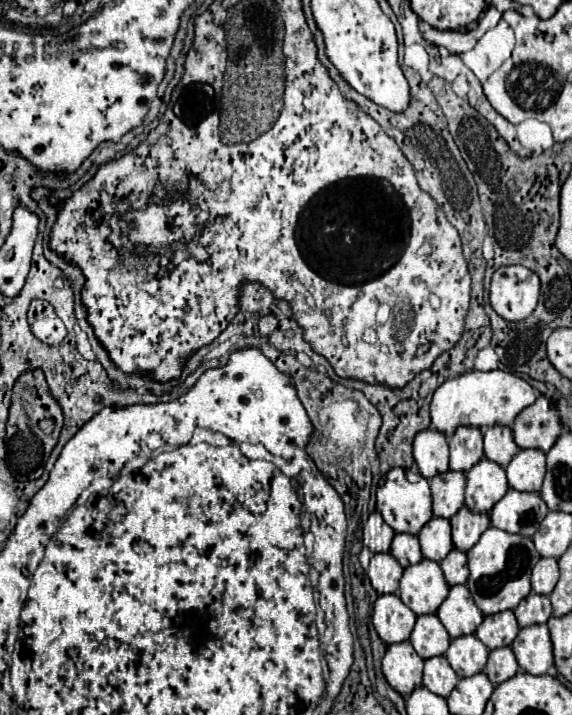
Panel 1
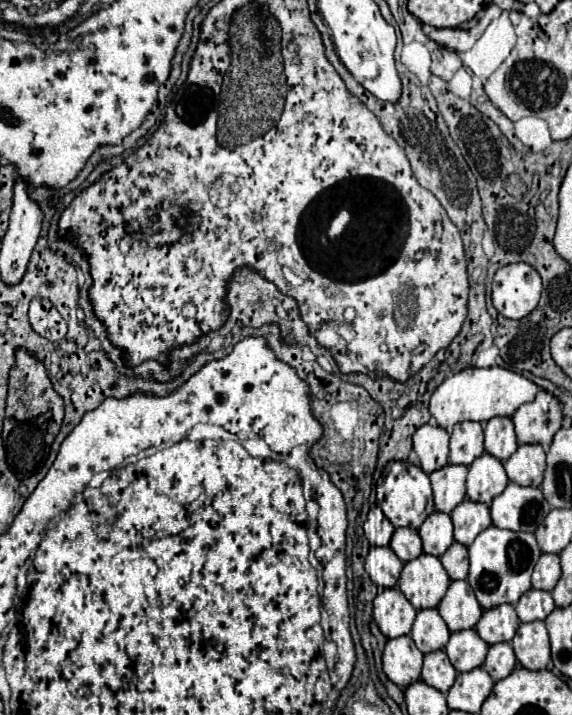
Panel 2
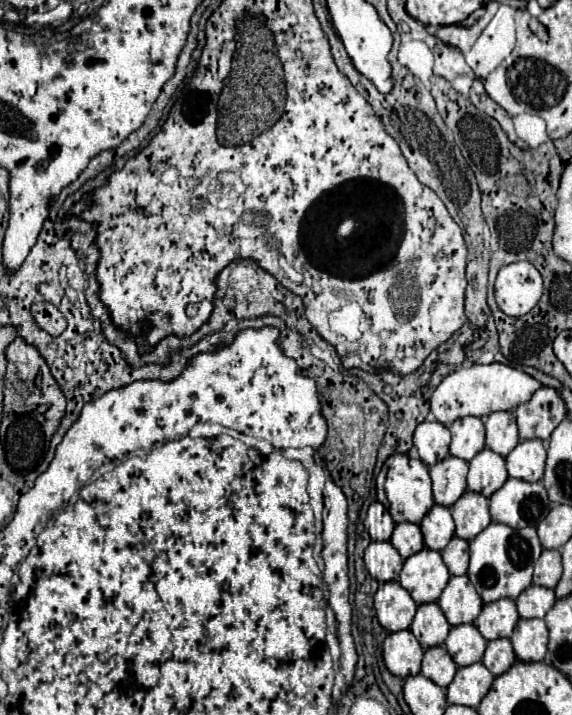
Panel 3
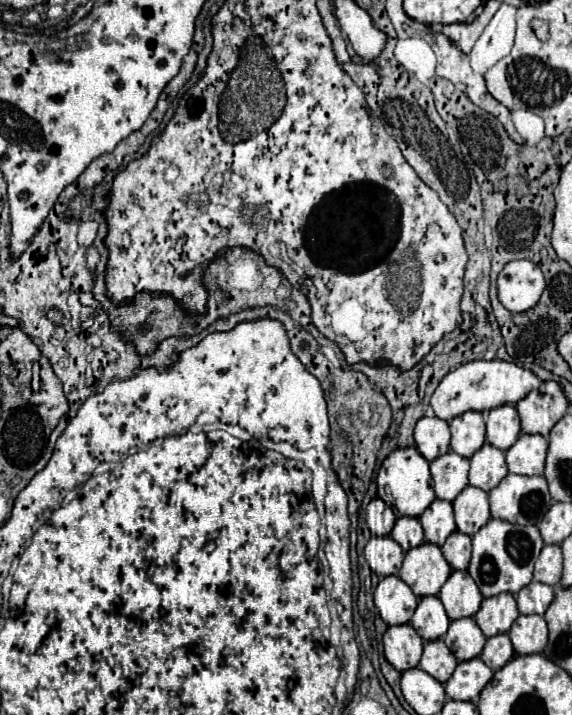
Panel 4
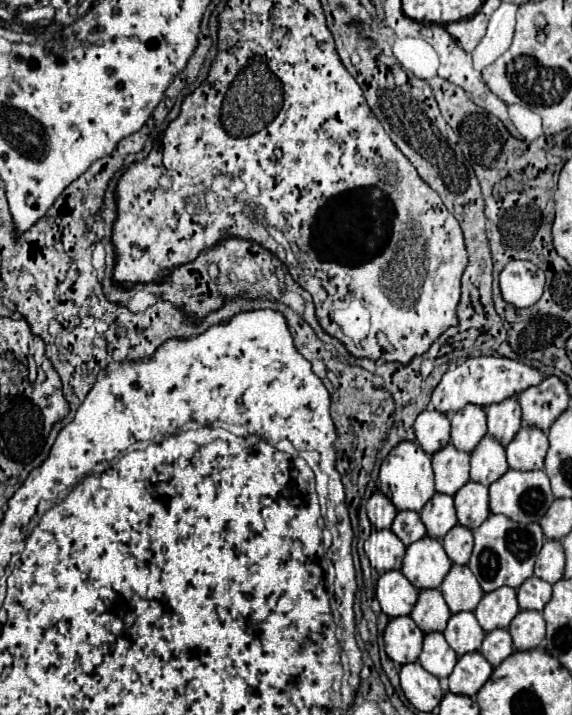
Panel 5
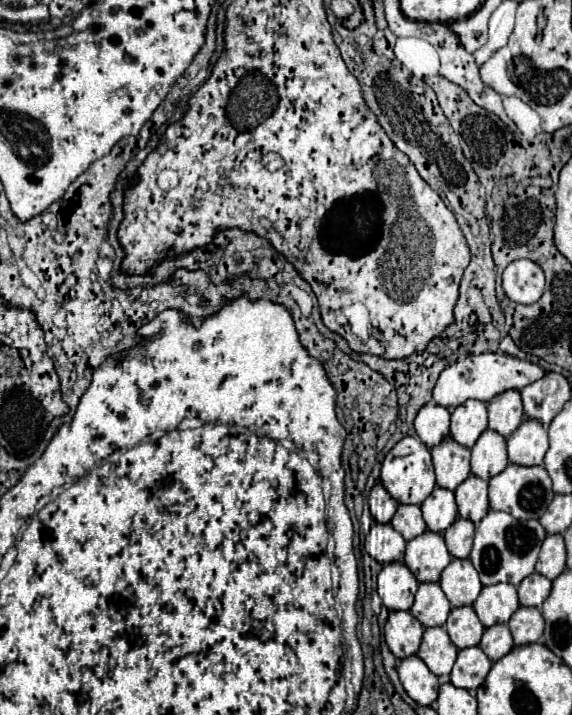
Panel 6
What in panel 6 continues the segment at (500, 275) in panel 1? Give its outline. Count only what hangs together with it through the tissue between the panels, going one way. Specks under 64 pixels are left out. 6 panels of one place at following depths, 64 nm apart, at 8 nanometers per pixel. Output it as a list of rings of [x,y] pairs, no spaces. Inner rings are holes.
[[[514,260],[502,274],[502,286],[510,300],[518,304],[534,304],[544,292],[544,272],[532,260]]]

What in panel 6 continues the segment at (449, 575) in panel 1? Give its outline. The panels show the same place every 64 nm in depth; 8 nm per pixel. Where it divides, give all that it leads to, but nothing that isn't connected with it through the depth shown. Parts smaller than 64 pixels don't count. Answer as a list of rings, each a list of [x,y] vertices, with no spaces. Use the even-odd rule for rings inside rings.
[[[456,518],[454,524],[450,524],[444,532],[444,540],[448,546],[448,552],[454,558],[468,558],[472,550],[474,540],[474,522],[466,518]]]

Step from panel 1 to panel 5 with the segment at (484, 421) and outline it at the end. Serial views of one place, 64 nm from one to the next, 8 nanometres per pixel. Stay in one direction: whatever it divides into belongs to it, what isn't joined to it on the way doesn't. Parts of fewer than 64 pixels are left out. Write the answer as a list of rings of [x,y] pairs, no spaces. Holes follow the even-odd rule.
[[[480,356],[480,358],[466,358],[462,364],[450,368],[440,384],[434,388],[432,392],[432,406],[440,412],[446,414],[454,414],[460,408],[464,408],[464,404],[472,402],[472,404],[480,404],[480,406],[488,406],[488,404],[496,404],[500,400],[506,400],[508,396],[518,396],[524,388],[528,386],[536,386],[540,384],[544,376],[522,362],[504,358],[504,356]]]

